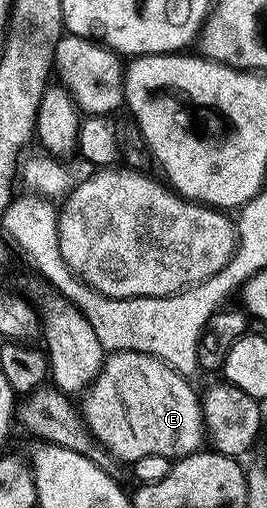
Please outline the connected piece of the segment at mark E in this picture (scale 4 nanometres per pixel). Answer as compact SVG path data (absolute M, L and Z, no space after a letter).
M113 351L105 358L98 377L88 386L87 391L83 392L82 400L84 399L84 407L82 403L82 416L84 423L90 429L90 433L94 438L110 452L113 460L120 461L120 459L125 459L125 464L131 465L139 461L142 457L154 457L155 455L166 457L173 461L181 459L184 455L194 454L201 450L205 446L204 437L206 439L204 417L201 411L201 396L188 383L190 383L189 380L181 375L180 372L176 371L175 368L168 366L162 360L152 355L147 355L144 352Z

